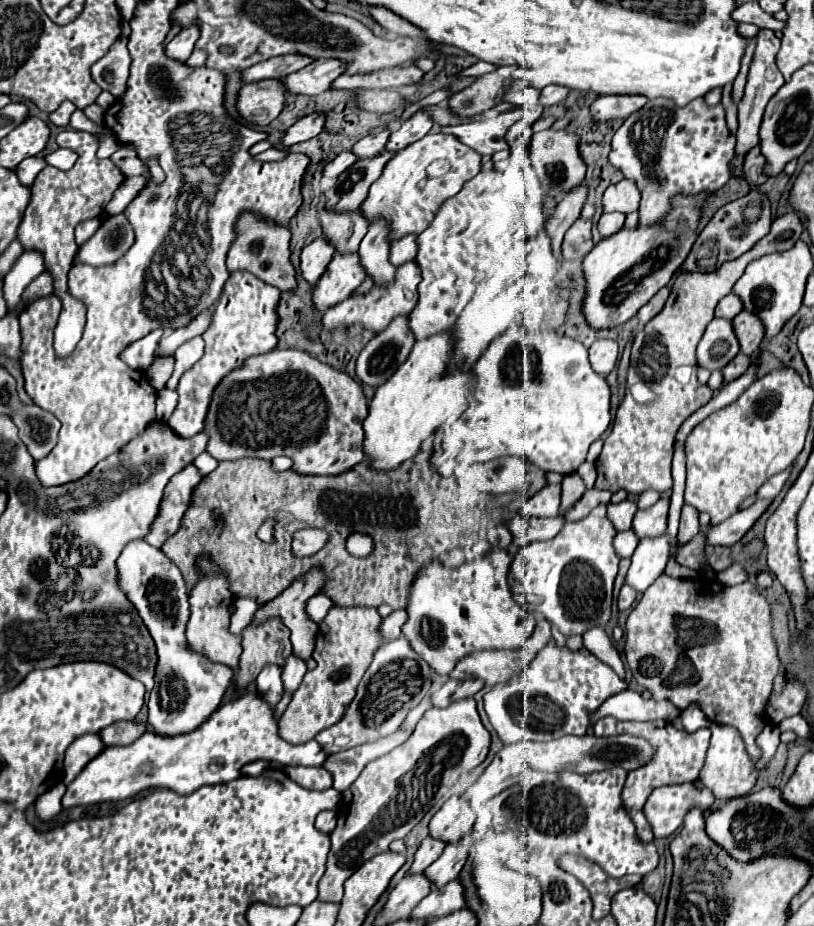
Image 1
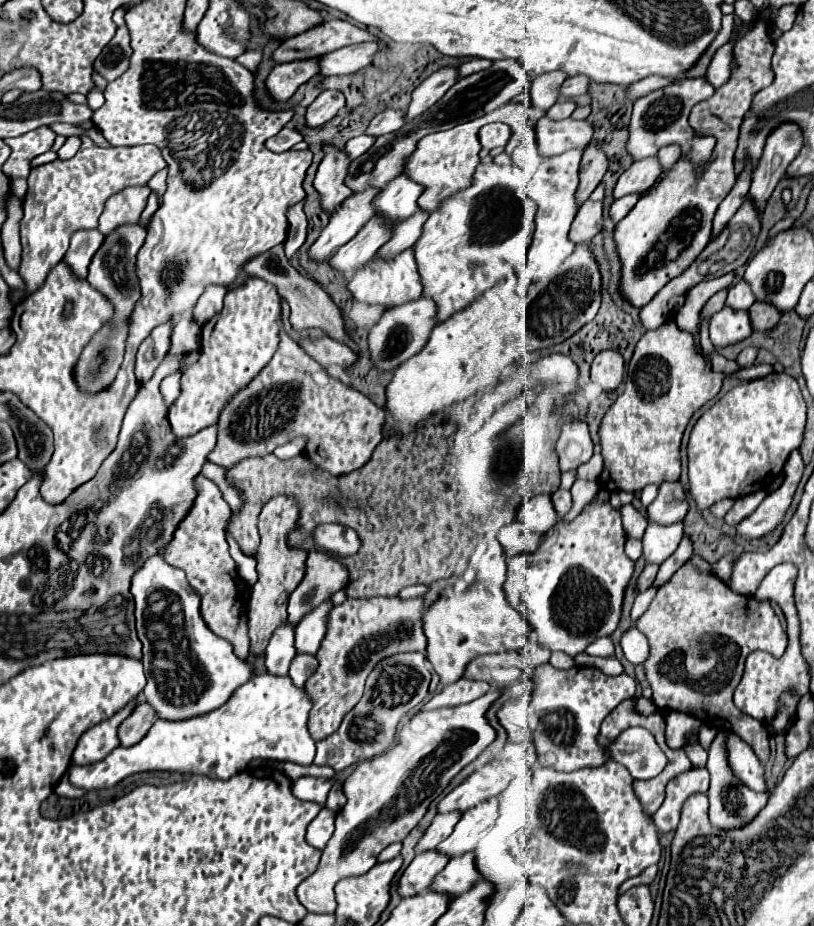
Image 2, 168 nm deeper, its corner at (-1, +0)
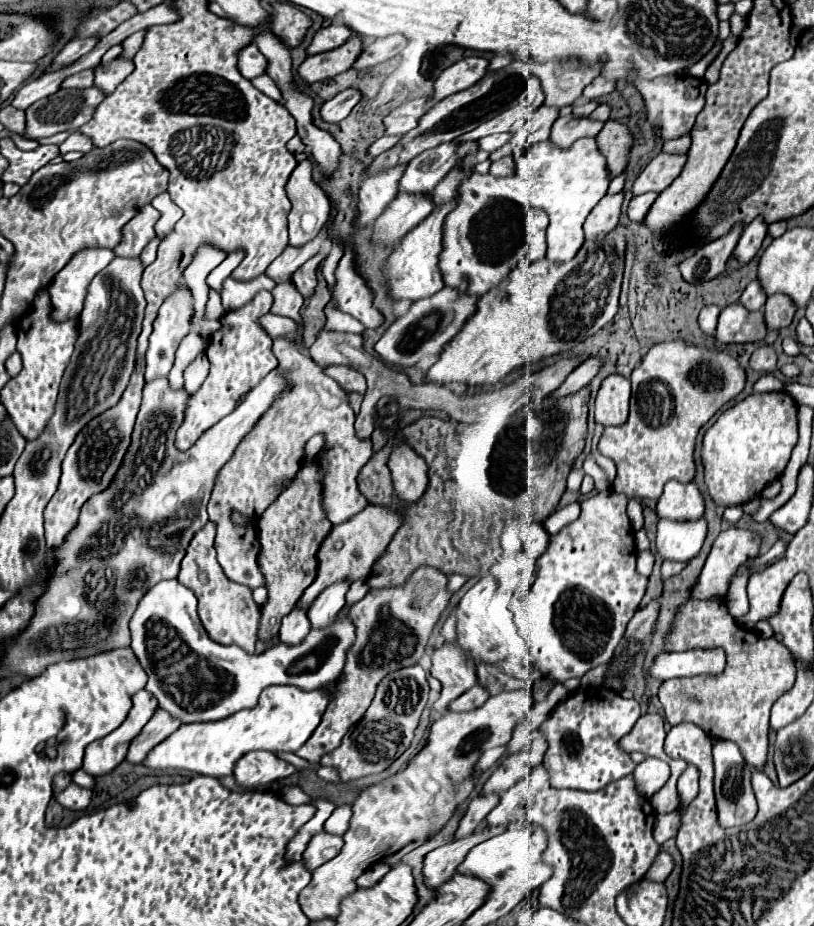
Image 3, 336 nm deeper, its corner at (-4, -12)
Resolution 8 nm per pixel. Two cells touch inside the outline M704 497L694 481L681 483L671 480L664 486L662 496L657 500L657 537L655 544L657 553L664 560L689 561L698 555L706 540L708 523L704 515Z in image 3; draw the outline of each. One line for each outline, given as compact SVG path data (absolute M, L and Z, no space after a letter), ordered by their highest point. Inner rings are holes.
M671 480L664 486L662 496L657 500L657 514L659 518L673 521L695 521L704 515L704 497L694 481L681 483Z
M704 516L695 521L659 518L655 538L657 553L664 560L689 561L698 555L707 533L708 523Z

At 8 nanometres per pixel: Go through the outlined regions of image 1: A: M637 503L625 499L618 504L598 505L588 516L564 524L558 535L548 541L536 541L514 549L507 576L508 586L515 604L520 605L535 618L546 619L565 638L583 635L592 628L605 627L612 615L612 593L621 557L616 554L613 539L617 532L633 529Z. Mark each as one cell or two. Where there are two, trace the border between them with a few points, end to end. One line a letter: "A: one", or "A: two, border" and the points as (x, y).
A: two, border (607, 504), (606, 515), (616, 532)

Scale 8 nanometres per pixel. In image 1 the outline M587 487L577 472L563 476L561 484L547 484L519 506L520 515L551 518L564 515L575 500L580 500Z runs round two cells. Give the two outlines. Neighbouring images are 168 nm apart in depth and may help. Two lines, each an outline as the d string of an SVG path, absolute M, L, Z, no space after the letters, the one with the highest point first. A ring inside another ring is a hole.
M577 472L563 476L561 482L561 513L564 515L571 504L574 504L575 500L580 500L587 487L584 485L584 481L580 478Z
M547 484L519 506L520 515L551 518L561 513L561 484Z

